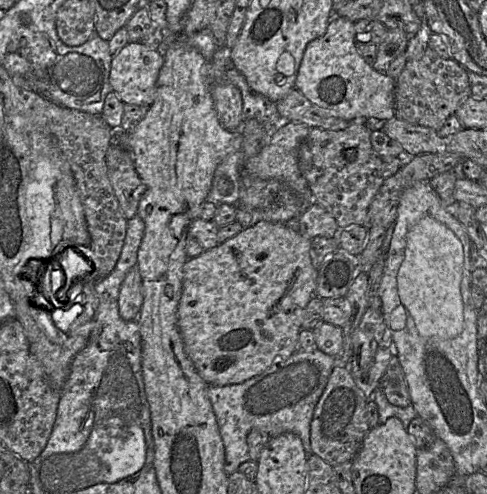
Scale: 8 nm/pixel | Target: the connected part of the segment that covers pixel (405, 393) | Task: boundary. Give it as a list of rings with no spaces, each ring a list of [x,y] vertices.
[[[395,355],[391,357],[378,388],[392,405],[407,407],[412,404],[404,370]]]

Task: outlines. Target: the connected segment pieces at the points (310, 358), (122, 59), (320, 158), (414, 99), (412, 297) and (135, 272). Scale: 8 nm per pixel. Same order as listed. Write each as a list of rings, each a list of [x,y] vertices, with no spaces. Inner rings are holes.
[[[297,350],[286,360],[272,364],[262,374],[243,383],[226,386],[209,386],[207,395],[216,417],[219,433],[225,450],[225,473],[227,476],[236,472],[239,466],[248,461],[247,435],[252,430],[266,433],[270,438],[283,433],[296,434],[302,441],[307,455],[312,454],[310,446],[310,424],[314,409],[325,389],[333,368],[339,364],[339,359],[318,350]]]
[[[129,42],[111,61],[109,73],[110,85],[124,104],[150,106],[155,99],[159,72],[164,64],[163,52],[148,46]]]
[[[367,120],[366,123],[352,123],[343,130],[311,127],[309,135],[299,147],[298,166],[315,196],[315,203],[333,216],[339,229],[367,224],[370,204],[386,179],[384,159],[375,152],[370,140],[371,130],[380,129],[383,122]],[[347,148],[356,150],[353,162],[344,157]]]
[[[426,47],[423,56],[408,60],[395,84],[395,117],[437,131],[446,119],[471,96],[468,70],[454,58],[442,58]]]
[[[425,215],[410,228],[405,258],[397,275],[397,287],[401,302],[414,319],[417,331],[422,337],[451,339],[462,332],[463,262],[463,245],[448,227]]]
[[[137,265],[133,266],[123,280],[118,297],[120,317],[125,321],[136,320],[143,304],[142,278]]]

